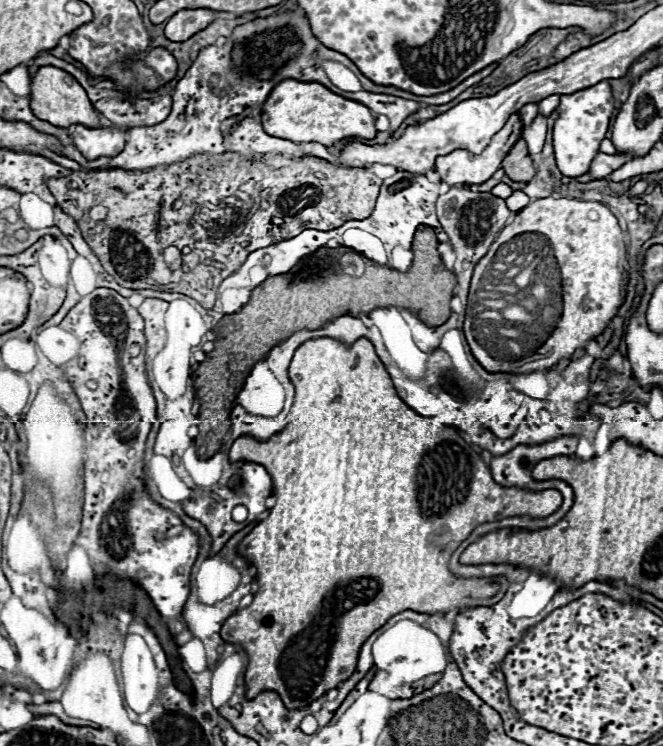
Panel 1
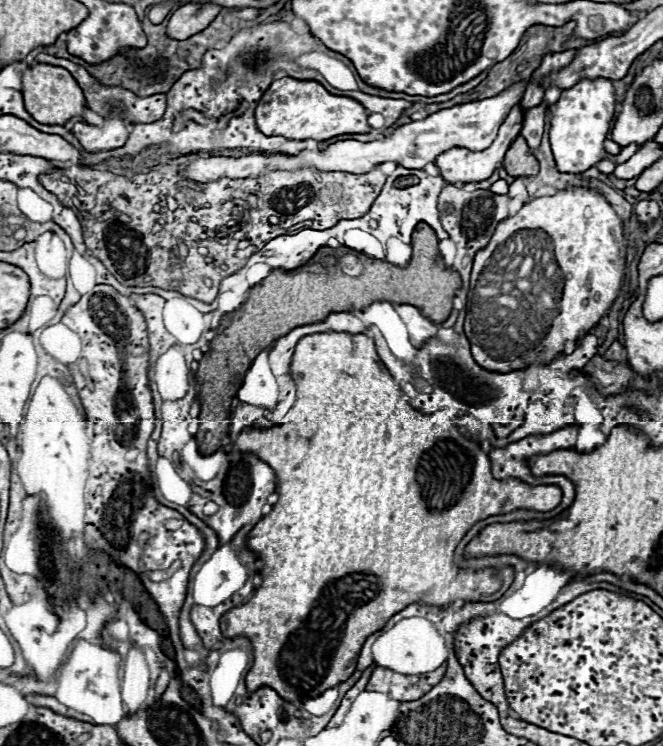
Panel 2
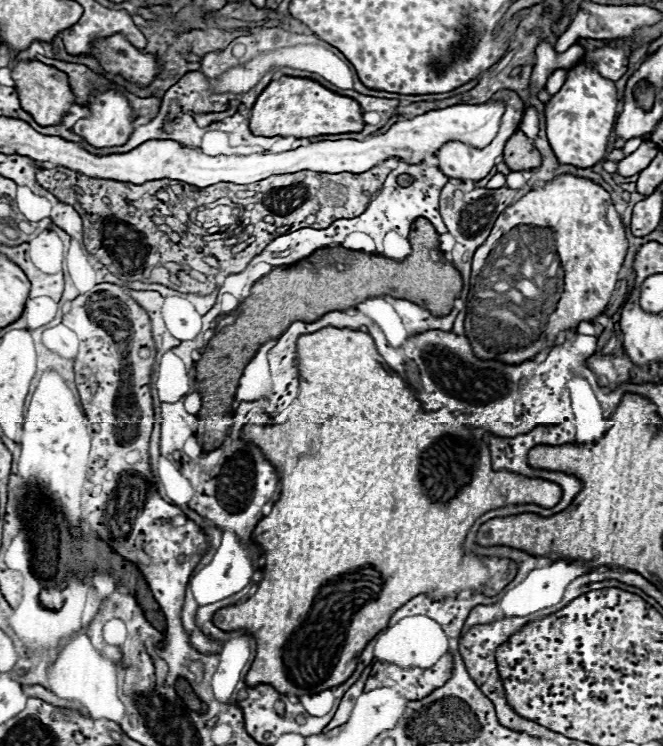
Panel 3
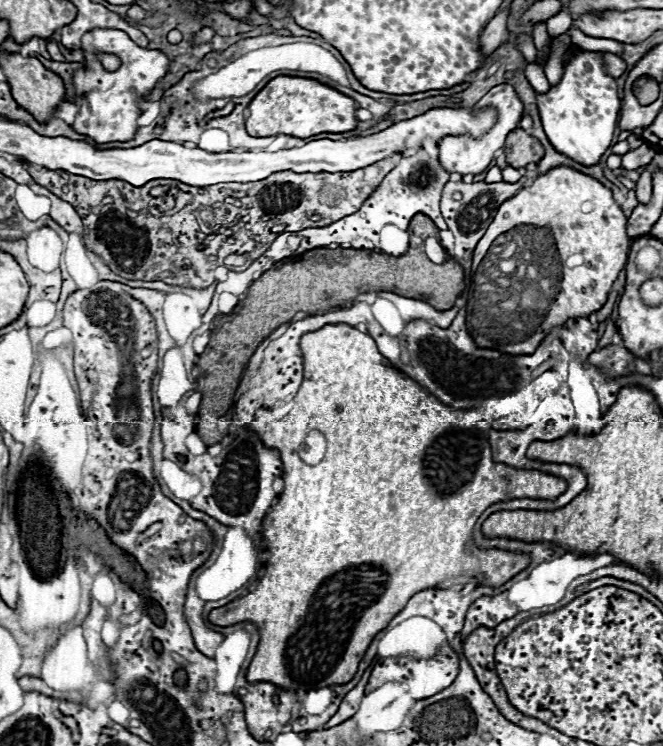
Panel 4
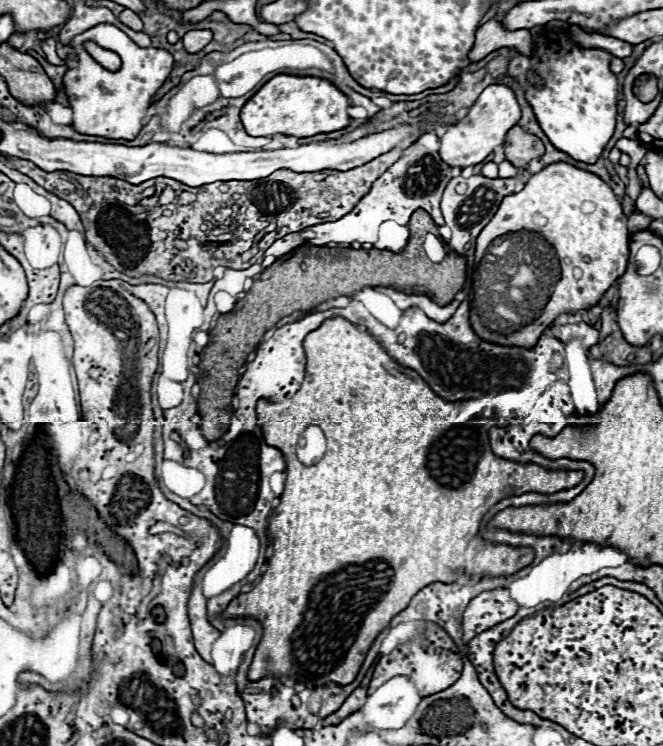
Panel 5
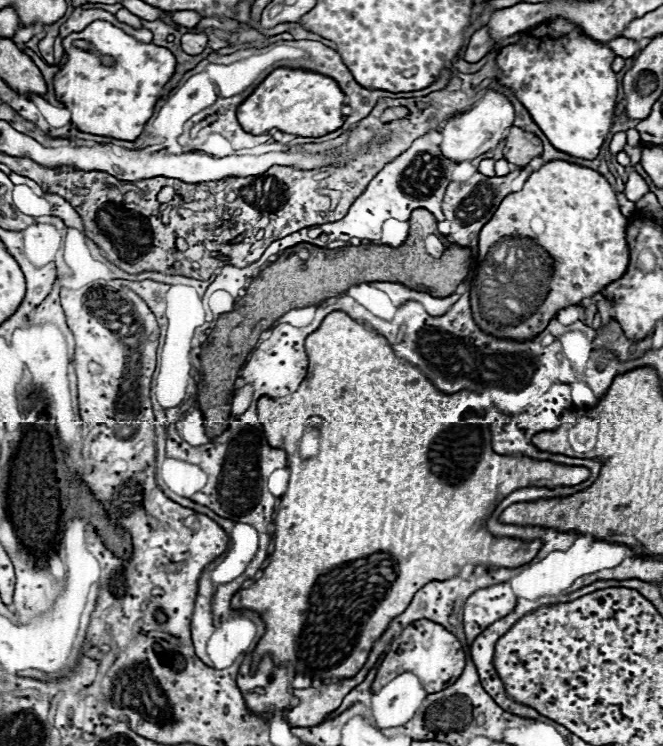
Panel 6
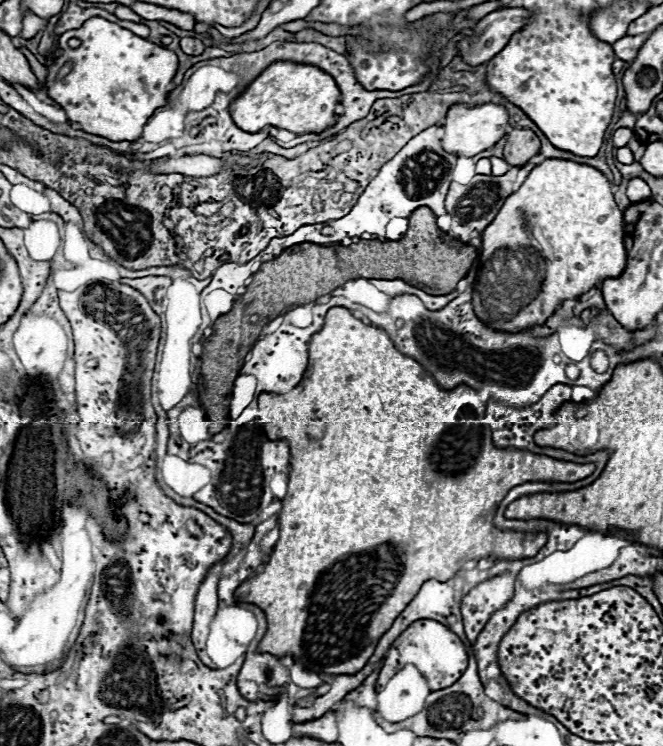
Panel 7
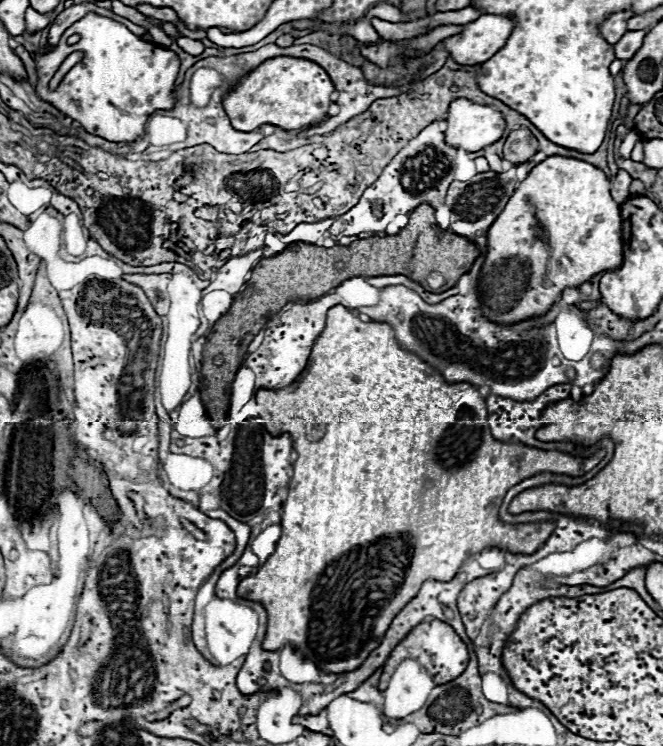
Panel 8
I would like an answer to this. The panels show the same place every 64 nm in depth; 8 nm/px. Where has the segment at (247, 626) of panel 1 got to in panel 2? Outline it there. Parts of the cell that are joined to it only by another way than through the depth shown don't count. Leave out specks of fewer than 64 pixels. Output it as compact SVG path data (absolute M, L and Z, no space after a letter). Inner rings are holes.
M330 332L330 334L312 334L312 336L302 338L296 344L296 352L294 352L294 358L290 364L290 374L292 374L292 380L296 382L298 394L296 394L296 402L294 402L292 410L284 416L284 420L288 420L288 422L280 424L280 426L272 426L268 430L242 432L238 436L238 440L234 442L236 452L254 454L256 458L260 458L274 470L276 490L278 490L280 498L272 506L272 512L268 516L264 516L246 538L248 550L256 552L256 556L264 562L264 566L260 570L262 586L254 592L250 602L246 602L238 608L232 608L228 612L228 616L222 616L220 628L226 638L242 636L242 638L248 638L252 644L254 662L252 662L250 672L246 674L248 694L256 692L262 686L268 686L268 688L276 690L286 702L302 704L304 700L316 698L324 690L334 688L340 682L348 680L352 676L352 672L356 670L356 660L358 660L364 640L370 634L378 632L388 622L388 618L398 614L398 610L404 610L406 606L416 604L416 602L426 604L426 606L450 606L456 600L494 602L494 600L502 598L502 594L512 584L514 570L512 568L492 570L490 580L484 580L484 584L474 584L474 588L464 586L462 576L458 576L460 570L454 564L456 546L478 520L488 518L488 512L506 512L506 510L520 510L520 508L550 512L560 504L562 490L558 486L534 486L532 488L532 486L526 486L526 482L514 482L512 478L506 482L494 480L490 474L490 460L478 442L474 442L462 428L456 428L456 426L452 426L448 430L440 428L438 420L432 414L420 414L408 402L408 398L398 390L394 378L388 374L388 370L380 362L374 342L366 334L350 336L350 334Z

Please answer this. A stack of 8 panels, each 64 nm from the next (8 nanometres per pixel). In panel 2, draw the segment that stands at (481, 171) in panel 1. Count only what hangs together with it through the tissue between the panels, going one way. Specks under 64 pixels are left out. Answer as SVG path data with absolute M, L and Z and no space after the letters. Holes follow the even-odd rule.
M516 106L514 110L510 110L508 118L506 118L504 124L500 126L500 132L498 132L496 140L492 142L492 146L486 148L486 150L482 150L482 152L470 152L470 150L466 150L466 148L452 148L452 150L440 154L440 156L436 158L436 166L438 166L438 170L440 170L440 176L442 176L448 184L456 184L456 182L462 182L462 184L464 184L464 182L482 182L482 180L488 180L488 178L492 176L492 172L494 172L496 168L500 168L500 164L502 164L502 160L504 160L504 154L506 154L506 150L510 148L510 144L514 142L514 138L520 136L522 118L524 118L524 114L522 114L522 108L520 108L520 106Z

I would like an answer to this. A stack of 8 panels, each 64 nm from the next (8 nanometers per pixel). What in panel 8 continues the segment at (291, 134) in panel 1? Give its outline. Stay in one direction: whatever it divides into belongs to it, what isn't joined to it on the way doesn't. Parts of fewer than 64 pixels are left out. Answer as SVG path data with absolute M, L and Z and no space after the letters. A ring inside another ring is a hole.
M278 56L266 60L248 76L244 76L240 84L226 94L224 110L236 130L252 132L262 124L280 126L284 130L300 130L326 120L328 108L332 104L332 92L334 84L318 64L310 60Z

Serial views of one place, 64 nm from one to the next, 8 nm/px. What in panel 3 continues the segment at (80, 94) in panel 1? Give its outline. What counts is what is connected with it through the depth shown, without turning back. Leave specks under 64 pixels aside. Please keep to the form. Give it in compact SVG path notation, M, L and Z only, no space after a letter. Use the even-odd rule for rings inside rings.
M38 60L32 62L18 62L12 70L12 78L16 80L16 90L22 102L22 108L40 124L40 126L52 126L54 122L62 122L62 118L70 112L70 106L76 102L76 96L70 88L66 72L42 64Z

